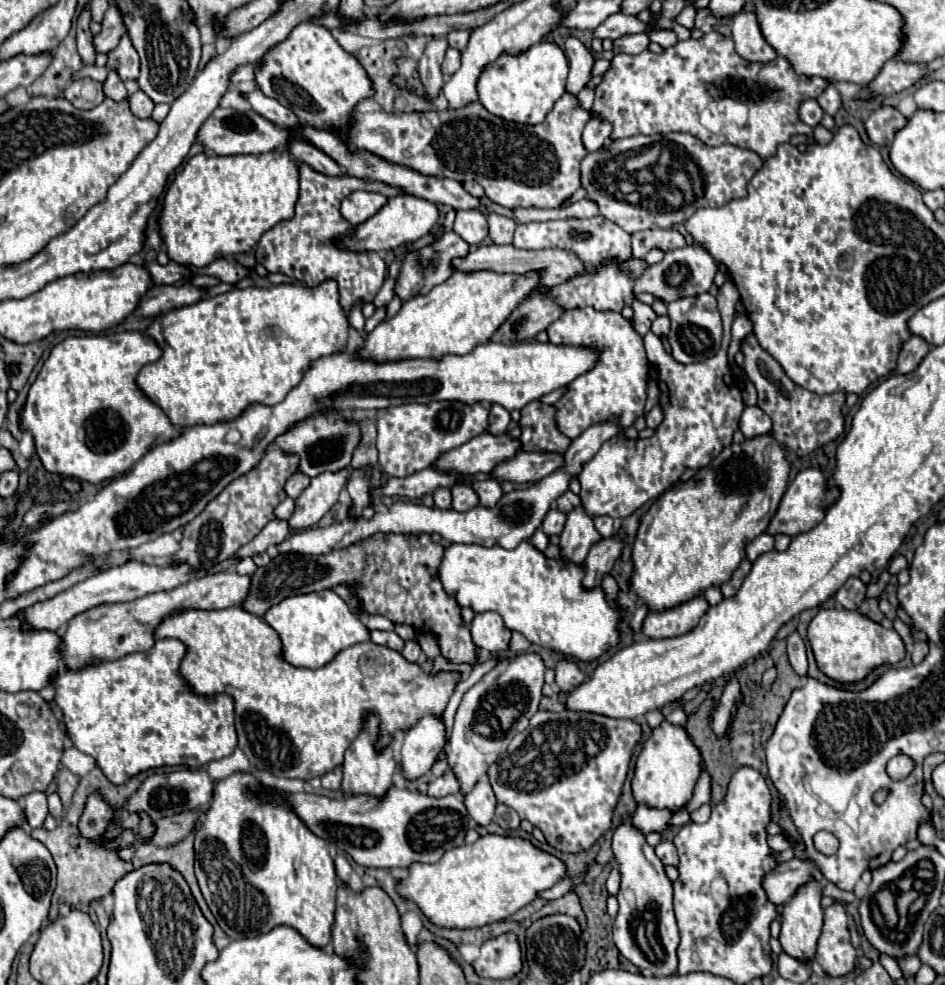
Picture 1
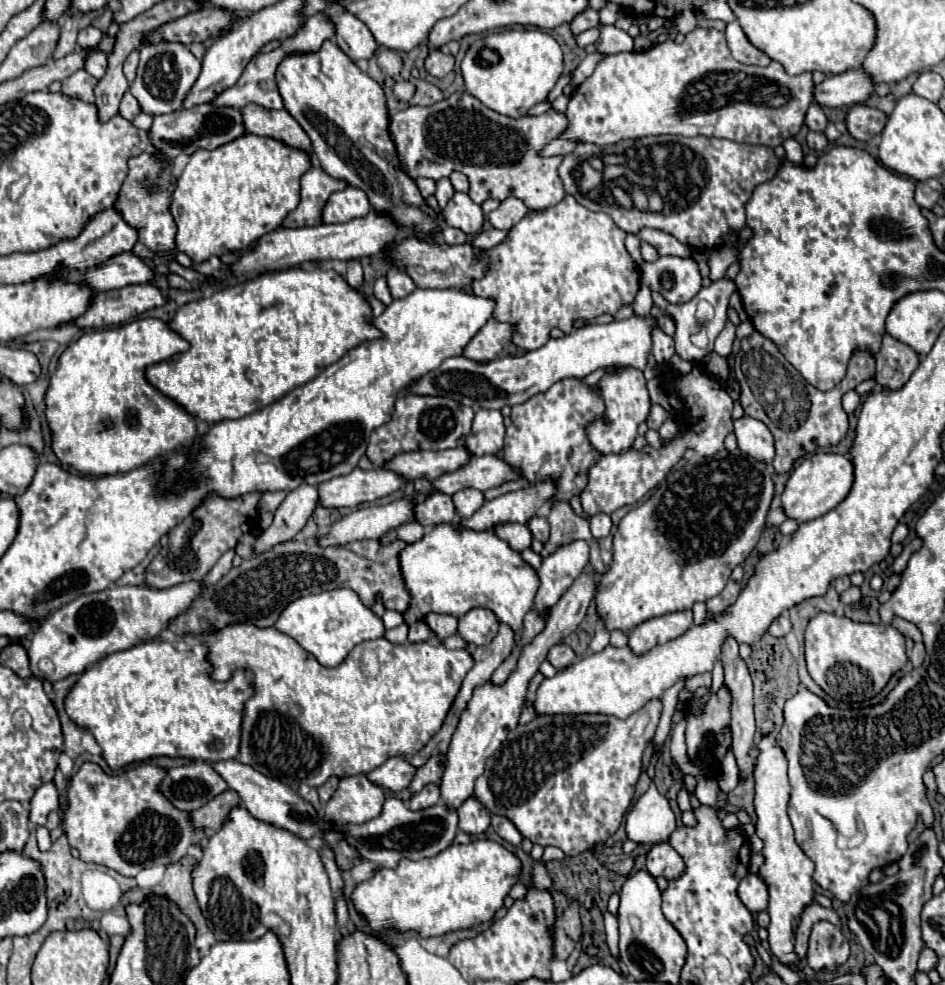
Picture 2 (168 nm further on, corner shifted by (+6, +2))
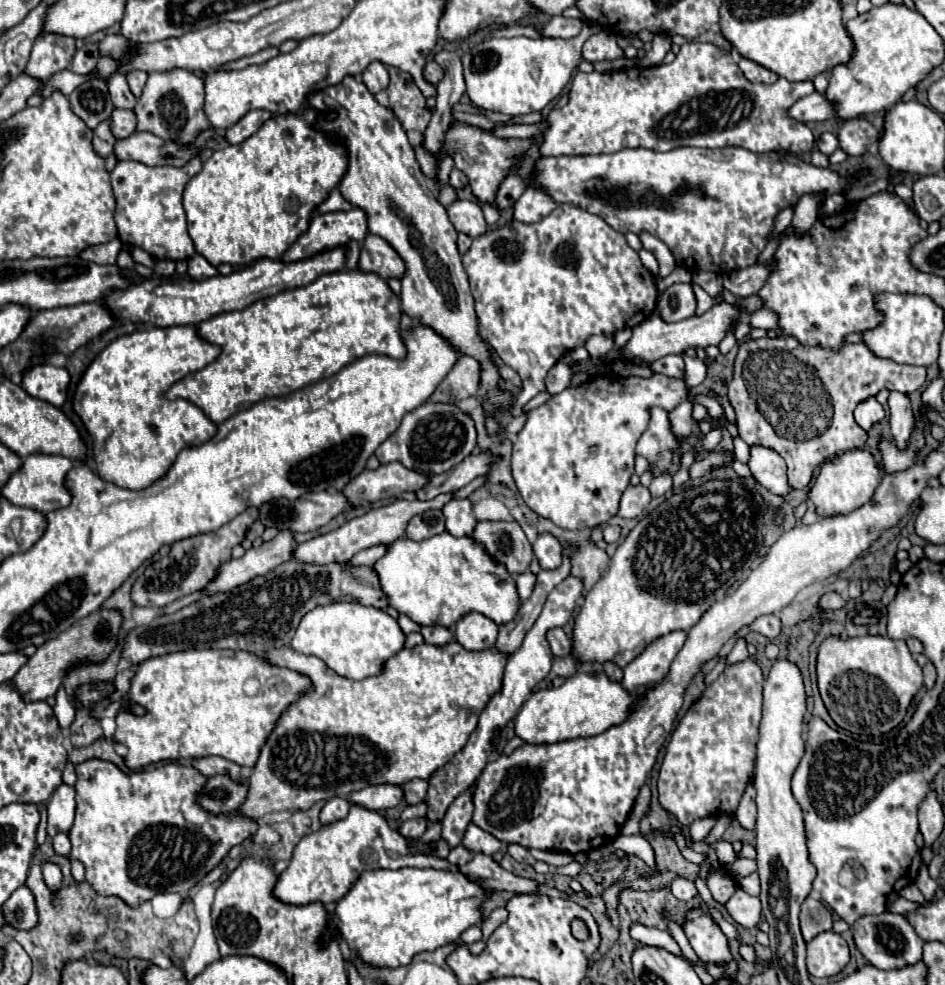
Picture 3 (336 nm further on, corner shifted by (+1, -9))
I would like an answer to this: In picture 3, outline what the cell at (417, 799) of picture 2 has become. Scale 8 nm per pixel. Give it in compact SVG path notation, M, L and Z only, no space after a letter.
M414 818L414 820L406 820L400 826L400 834L406 838L420 838L428 828L428 818Z

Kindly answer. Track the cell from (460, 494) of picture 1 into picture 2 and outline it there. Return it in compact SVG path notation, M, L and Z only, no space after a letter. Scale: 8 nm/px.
M431 495L423 503L417 503L413 507L413 517L423 527L433 527L439 523L455 523L455 507L451 503L449 495Z

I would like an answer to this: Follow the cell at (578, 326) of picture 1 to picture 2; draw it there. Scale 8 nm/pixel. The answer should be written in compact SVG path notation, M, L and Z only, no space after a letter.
M619 367L619 373L605 375L597 387L601 389L601 395L605 399L607 417L611 419L611 425L605 423L591 423L589 439L601 453L625 453L633 447L633 441L637 437L639 423L647 421L649 409L651 409L651 397L645 385L645 377L639 375L639 371L627 371L627 367Z

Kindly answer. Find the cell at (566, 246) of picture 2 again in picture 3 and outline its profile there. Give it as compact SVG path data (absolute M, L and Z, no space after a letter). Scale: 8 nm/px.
M558 204L556 210L552 214L548 214L546 218L542 218L540 222L536 224L520 224L520 222L510 222L508 226L500 228L500 230L490 230L478 238L474 238L472 242L472 248L462 256L462 264L468 272L468 278L470 278L470 290L472 290L472 296L474 296L474 302L476 302L476 314L478 314L478 320L480 320L480 326L482 326L482 334L488 338L488 342L492 344L492 348L498 352L498 356L504 360L506 366L514 368L522 380L522 392L518 395L518 404L515 404L511 410L513 417L520 416L522 414L522 406L534 398L538 392L544 390L544 378L548 374L548 370L558 362L558 358L576 348L576 346L582 346L586 342L588 336L592 334L614 334L616 330L622 330L622 328L632 328L636 324L640 324L642 320L646 320L650 314L652 314L652 302L656 306L656 284L654 284L654 276L642 266L640 258L638 258L638 252L634 252L628 242L626 242L626 236L612 230L600 216L596 214L590 214L582 208L576 208L576 206L564 206L564 204Z

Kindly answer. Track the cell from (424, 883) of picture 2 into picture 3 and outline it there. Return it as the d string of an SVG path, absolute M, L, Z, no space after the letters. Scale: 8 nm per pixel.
M400 868L366 870L336 904L330 928L336 930L372 966L408 966L414 954L458 942L460 934L482 922L482 904L490 890L460 870Z

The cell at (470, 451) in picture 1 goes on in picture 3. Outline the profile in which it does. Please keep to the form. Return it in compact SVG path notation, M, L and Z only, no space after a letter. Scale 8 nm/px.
M400 462L382 464L376 470L364 470L344 488L354 506L374 504L386 498L398 498L402 492L416 492L428 484L428 476L408 470Z

